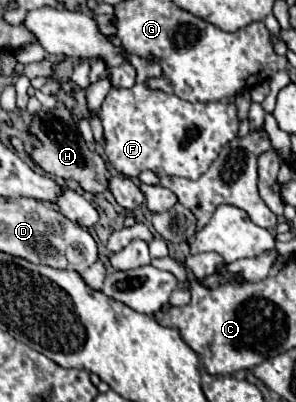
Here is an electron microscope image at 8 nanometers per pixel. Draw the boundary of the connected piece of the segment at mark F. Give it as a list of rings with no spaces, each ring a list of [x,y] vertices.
[[[135,84],[133,88],[111,88],[105,96],[101,110],[97,112],[103,132],[105,132],[105,154],[113,168],[127,178],[139,176],[143,170],[153,170],[157,176],[185,176],[197,180],[211,162],[217,158],[219,150],[237,136],[239,118],[233,102],[187,102],[175,94],[163,90],[151,90],[145,84]]]

